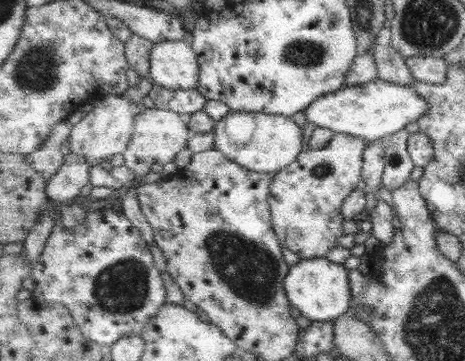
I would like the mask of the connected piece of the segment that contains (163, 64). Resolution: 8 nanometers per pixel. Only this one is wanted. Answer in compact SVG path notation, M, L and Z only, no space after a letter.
M190 41L151 44L149 76L153 83L172 90L200 89L200 63Z

